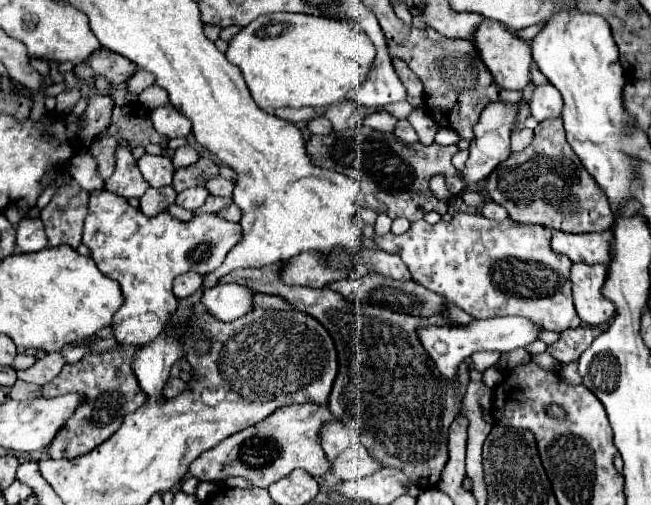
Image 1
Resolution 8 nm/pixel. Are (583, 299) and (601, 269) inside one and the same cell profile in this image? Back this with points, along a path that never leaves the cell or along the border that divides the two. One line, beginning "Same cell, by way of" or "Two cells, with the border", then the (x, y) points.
Same cell, by way of (581, 297), (590, 293)

